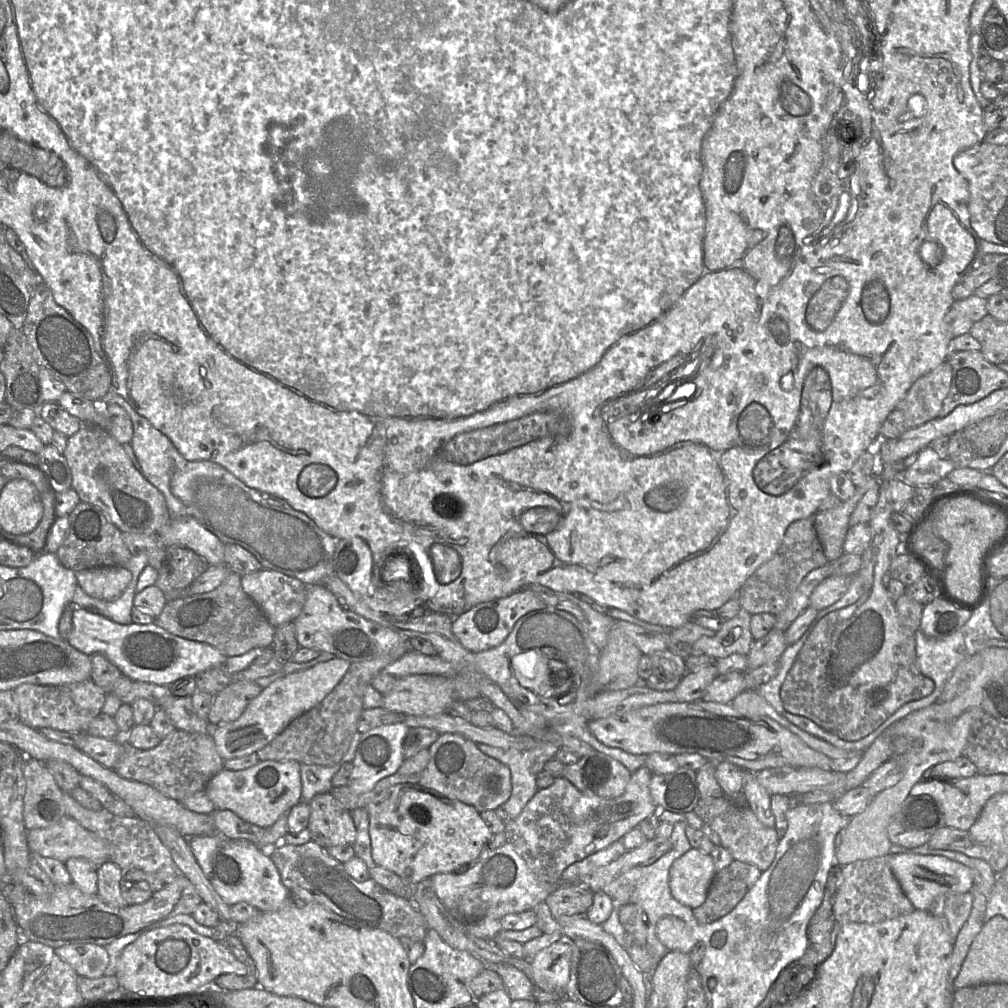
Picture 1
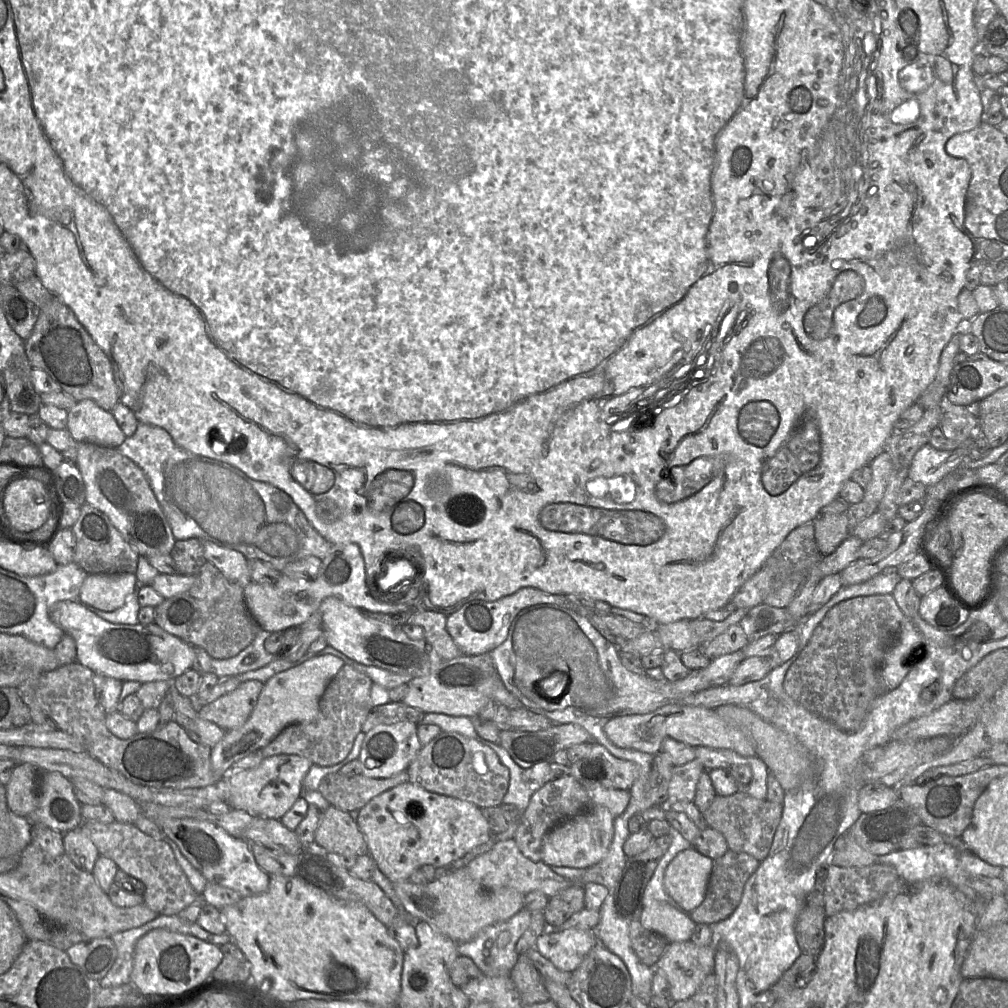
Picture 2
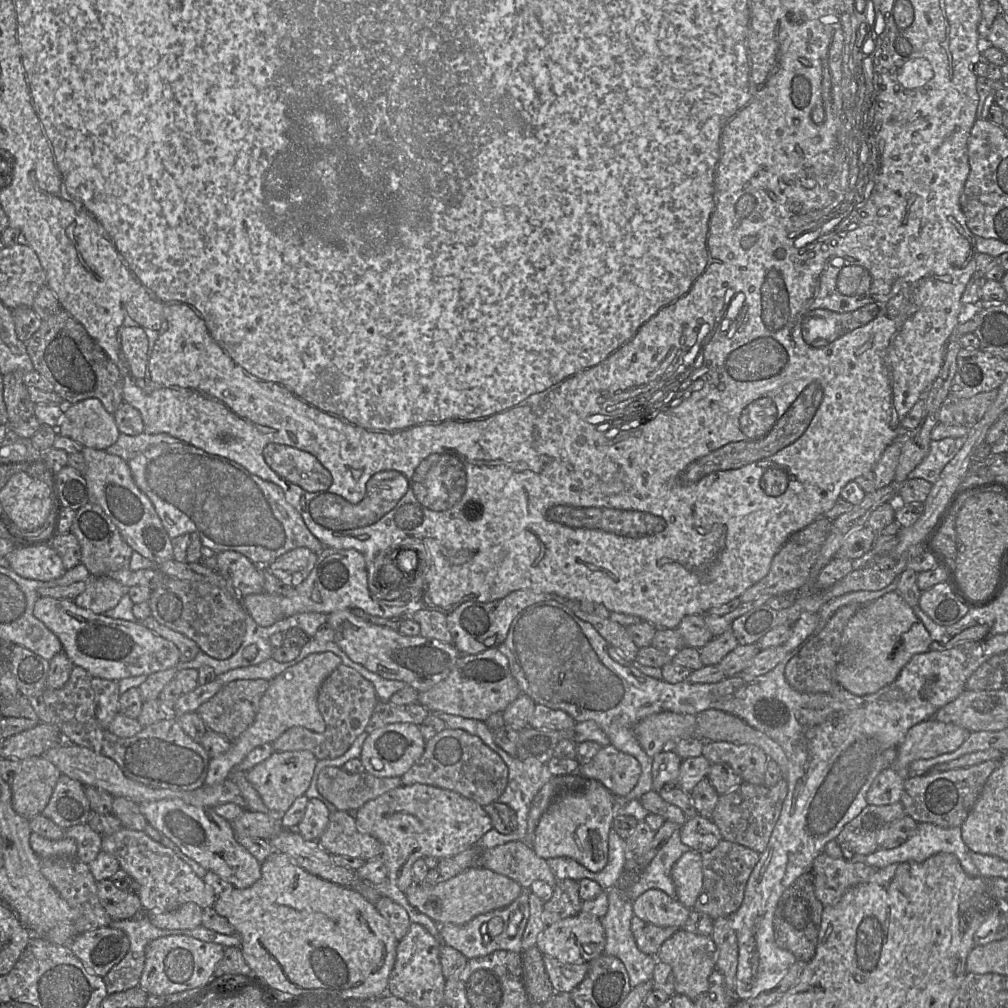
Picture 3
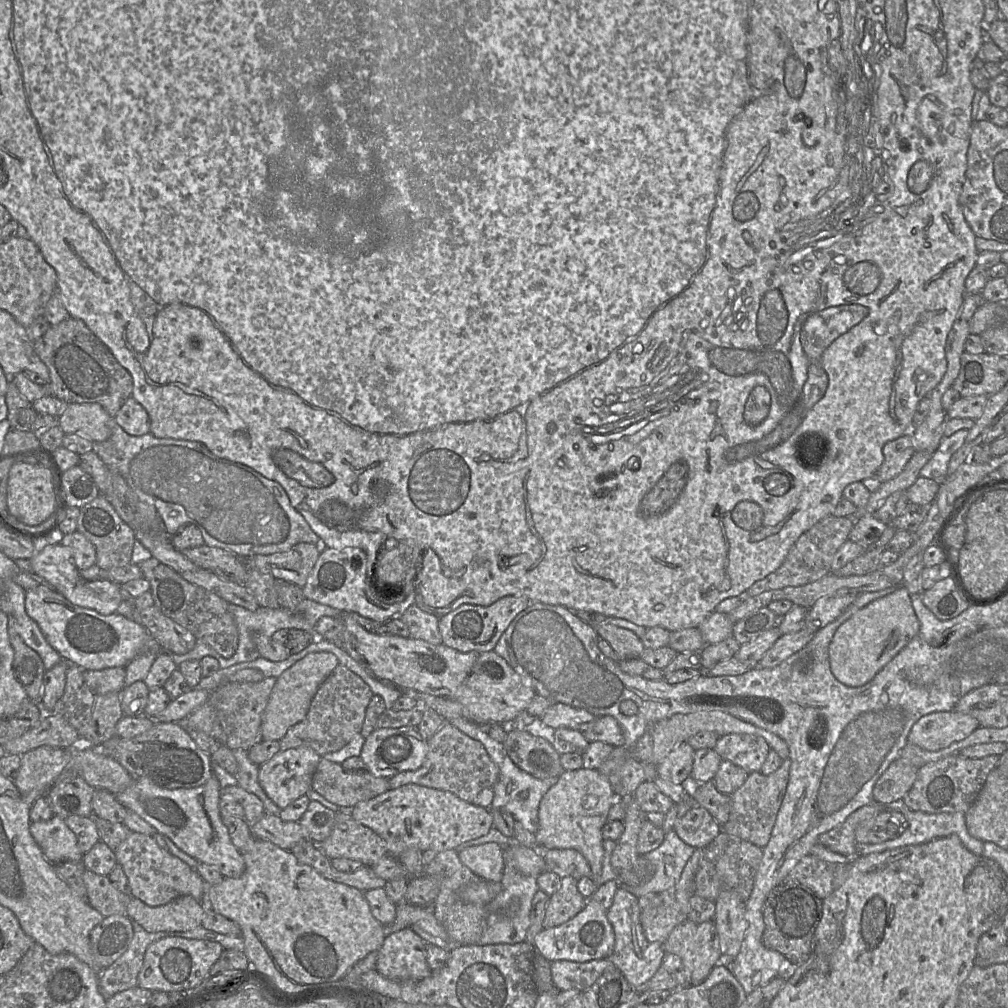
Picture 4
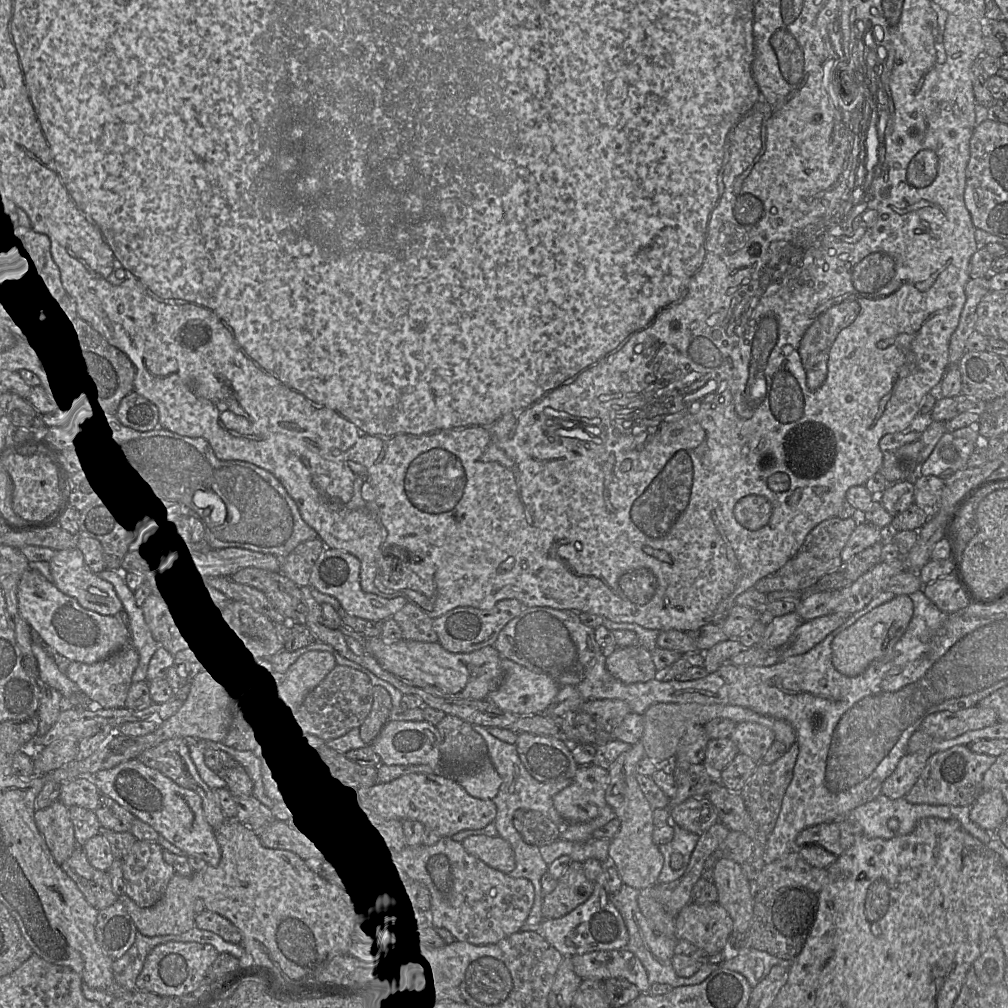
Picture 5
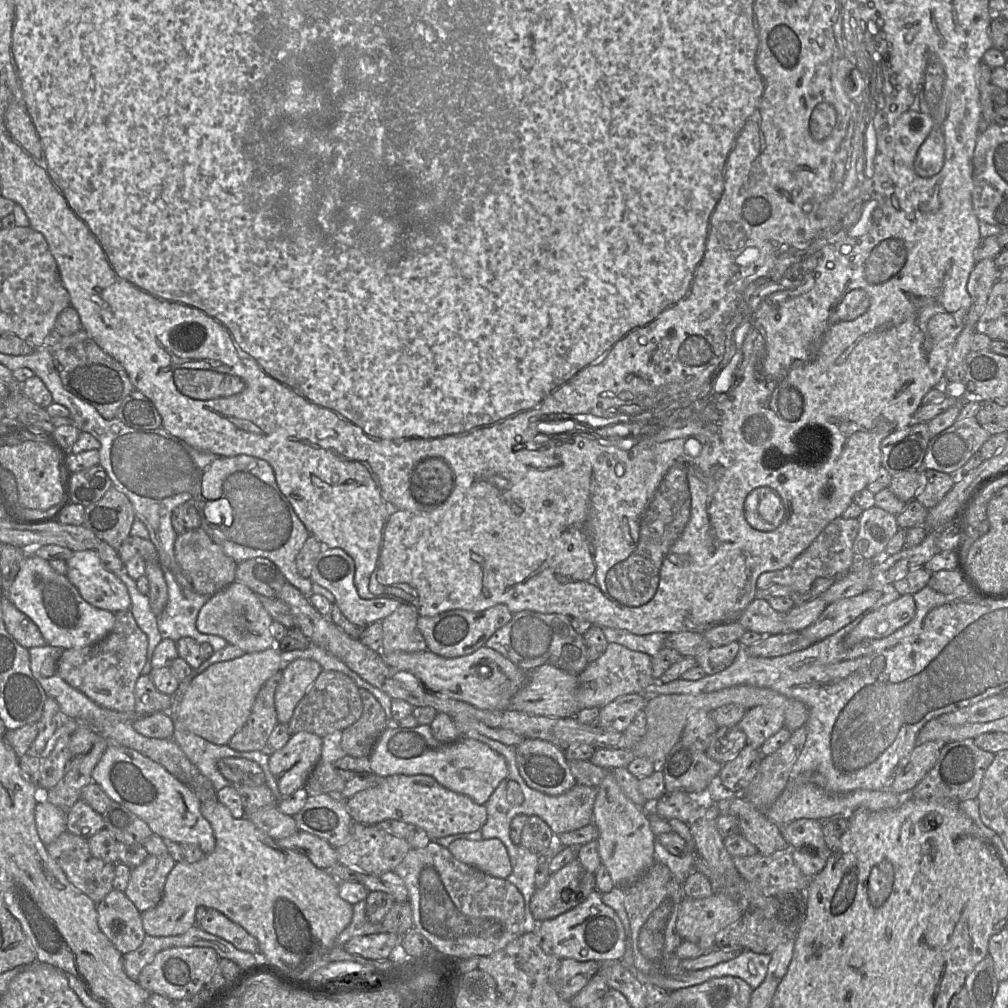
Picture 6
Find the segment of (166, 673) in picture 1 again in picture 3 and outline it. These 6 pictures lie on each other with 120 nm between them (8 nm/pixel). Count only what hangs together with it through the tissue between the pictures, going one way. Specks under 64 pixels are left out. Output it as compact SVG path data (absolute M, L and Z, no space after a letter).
M39 597L34 616L60 640L62 650L73 665L85 669L92 678L120 681L174 668L180 661L177 646L138 622L114 619L79 607L73 600Z

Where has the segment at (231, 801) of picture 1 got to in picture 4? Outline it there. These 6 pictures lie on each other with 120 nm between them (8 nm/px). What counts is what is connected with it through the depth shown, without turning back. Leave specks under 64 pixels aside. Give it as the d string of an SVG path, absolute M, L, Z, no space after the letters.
M309 747L280 750L259 766L258 782L282 810L312 789L312 778L321 757Z

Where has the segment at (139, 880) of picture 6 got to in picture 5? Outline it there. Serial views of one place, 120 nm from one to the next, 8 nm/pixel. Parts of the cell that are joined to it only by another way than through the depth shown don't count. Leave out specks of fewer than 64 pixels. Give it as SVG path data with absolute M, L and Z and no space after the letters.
M137 840L122 860L126 895L138 906L153 906L164 894L175 869L163 858L158 842Z

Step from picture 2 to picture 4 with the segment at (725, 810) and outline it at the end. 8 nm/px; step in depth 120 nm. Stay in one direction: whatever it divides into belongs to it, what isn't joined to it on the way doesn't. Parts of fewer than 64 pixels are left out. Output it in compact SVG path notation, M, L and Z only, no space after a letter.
M783 760L781 766L769 775L760 771L749 773L746 781L731 794L731 810L728 821L721 826L727 834L737 836L745 841L763 848L769 842L778 811L782 804L789 781L791 761Z

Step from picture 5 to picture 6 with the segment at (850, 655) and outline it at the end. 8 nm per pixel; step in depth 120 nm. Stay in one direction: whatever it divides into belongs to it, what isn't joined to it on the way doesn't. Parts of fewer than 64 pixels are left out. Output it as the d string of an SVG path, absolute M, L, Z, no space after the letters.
M902 595L897 600L866 615L862 621L844 637L843 645L845 648L851 649L865 640L885 638L908 624L914 615L915 602L913 595Z

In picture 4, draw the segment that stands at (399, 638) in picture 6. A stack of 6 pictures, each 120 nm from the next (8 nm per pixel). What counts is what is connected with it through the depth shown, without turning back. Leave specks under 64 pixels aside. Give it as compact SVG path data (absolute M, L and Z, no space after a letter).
M412 605L399 617L406 624L409 637L426 641L432 645L442 644L439 618L435 615L424 612L416 605Z

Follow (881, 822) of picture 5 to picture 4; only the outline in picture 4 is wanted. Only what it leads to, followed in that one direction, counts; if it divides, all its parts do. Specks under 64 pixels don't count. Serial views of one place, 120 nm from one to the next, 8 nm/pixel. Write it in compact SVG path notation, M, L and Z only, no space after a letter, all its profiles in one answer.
M903 800L894 801L889 804L885 804L883 810L892 810L895 812L901 812L908 821L907 829L898 837L892 840L888 840L877 844L859 844L857 843L856 856L864 856L871 853L879 853L886 850L891 850L903 846L917 845L932 841L937 838L947 837L950 835L957 835L963 845L972 853L976 855L983 855L984 842L971 836L966 826L966 816L963 812L954 813L926 813L922 811L911 810Z

